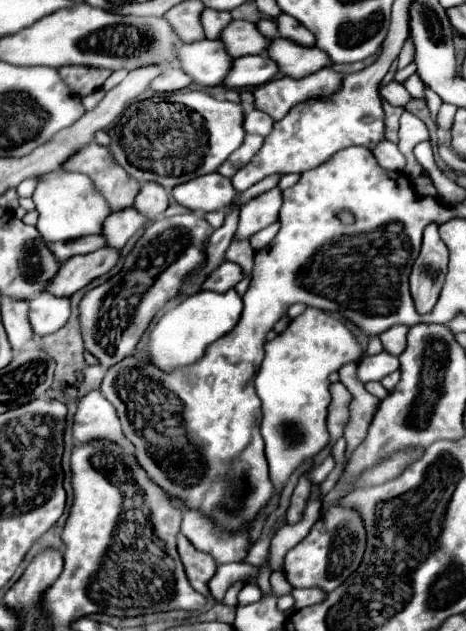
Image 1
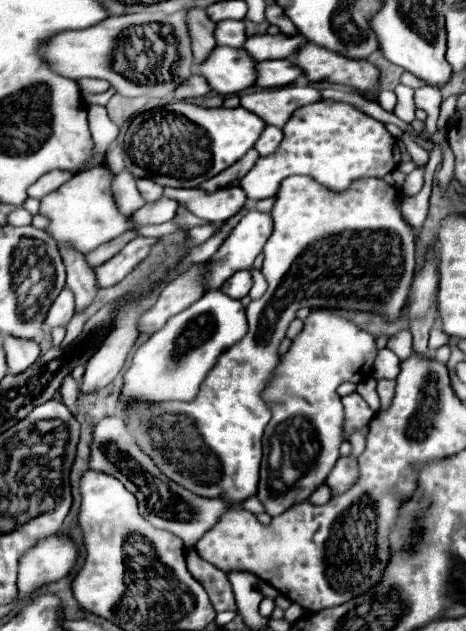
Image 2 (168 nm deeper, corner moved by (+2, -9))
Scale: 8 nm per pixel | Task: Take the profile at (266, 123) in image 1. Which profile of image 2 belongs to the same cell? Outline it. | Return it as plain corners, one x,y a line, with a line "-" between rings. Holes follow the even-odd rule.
265,126
265,130
261,132
261,136
257,138
255,142
255,150
261,154
261,156
267,156
271,152
277,150
279,142
283,140
283,132
279,128
273,128
273,126

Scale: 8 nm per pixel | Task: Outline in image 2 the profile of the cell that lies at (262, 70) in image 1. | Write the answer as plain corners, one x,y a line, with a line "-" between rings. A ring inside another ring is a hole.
289,58
257,62
255,70
257,70
257,78
255,78
257,88
289,86
289,84
297,82
299,76
301,76
299,68
295,68
295,64

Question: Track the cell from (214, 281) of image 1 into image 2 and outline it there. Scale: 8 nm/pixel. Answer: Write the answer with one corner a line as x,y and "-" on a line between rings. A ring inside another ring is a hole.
241,270
241,272
233,274
219,290
221,290
223,294
235,298
235,300
241,300
243,296
249,294
251,284
253,284
253,280
251,280
251,276
249,276
249,270

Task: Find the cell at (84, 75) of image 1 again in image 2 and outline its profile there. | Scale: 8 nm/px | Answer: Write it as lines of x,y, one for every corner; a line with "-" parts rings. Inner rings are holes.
81,78
81,80
77,80
77,84
79,84
83,94
99,94
99,92
105,92
109,88
109,82
93,80
93,78

